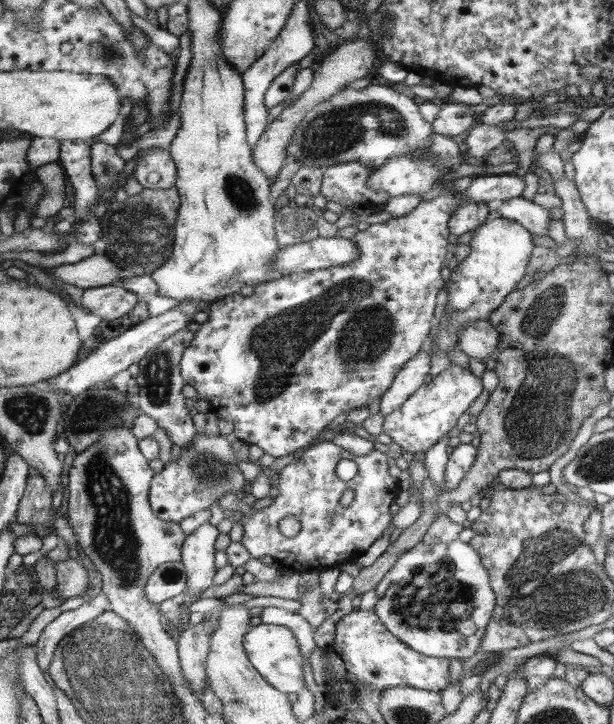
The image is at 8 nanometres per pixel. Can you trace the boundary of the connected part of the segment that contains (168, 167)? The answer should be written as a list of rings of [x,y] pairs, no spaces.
[[[152,147],[144,151],[142,150],[137,153],[133,160],[134,164],[136,164],[133,178],[135,178],[144,189],[169,190],[175,187],[177,168],[168,149]]]

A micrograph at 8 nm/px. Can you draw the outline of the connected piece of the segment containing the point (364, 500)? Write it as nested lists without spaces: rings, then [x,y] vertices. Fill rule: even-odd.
[[[323,440],[318,442],[301,453],[300,458],[286,464],[278,473],[279,494],[272,503],[263,510],[256,511],[250,516],[242,516],[239,523],[244,529],[244,536],[240,542],[250,552],[252,558],[262,559],[264,556],[274,558],[278,564],[291,568],[294,571],[321,570],[334,567],[342,563],[350,563],[362,556],[375,540],[378,540],[392,522],[390,506],[394,504],[400,488],[396,480],[388,474],[388,456],[380,450],[371,450],[365,456],[355,456],[353,452],[345,450],[344,447],[337,446],[336,443]],[[340,460],[354,460],[357,465],[357,474],[350,481],[340,480],[336,476],[336,464]],[[346,490],[355,492],[352,503],[344,506],[340,503],[340,498]],[[296,516],[301,530],[297,536],[286,538],[280,530],[278,524],[282,518]]]

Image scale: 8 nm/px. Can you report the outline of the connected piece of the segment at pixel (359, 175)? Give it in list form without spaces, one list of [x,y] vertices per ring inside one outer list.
[[[342,162],[328,166],[322,171],[321,185],[316,190],[328,201],[334,201],[344,208],[362,210],[362,204],[384,204],[388,194],[372,191],[366,187],[370,171],[376,167],[364,166],[360,162]]]

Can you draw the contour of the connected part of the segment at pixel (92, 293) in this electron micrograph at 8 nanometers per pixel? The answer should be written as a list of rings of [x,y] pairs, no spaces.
[[[108,284],[84,289],[80,300],[83,308],[107,322],[126,315],[140,298],[120,284]]]

